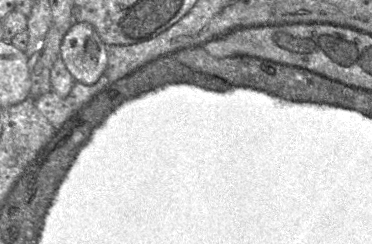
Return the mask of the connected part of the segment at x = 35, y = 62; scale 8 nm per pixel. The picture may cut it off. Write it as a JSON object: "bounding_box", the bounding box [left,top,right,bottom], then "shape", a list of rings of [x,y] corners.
{"bounding_box":[28,24,65,98],"shape":[[[52,24],[39,47],[29,55],[28,69],[31,80],[29,98],[37,98],[51,90],[50,71],[60,57],[61,41],[65,33]]]}

